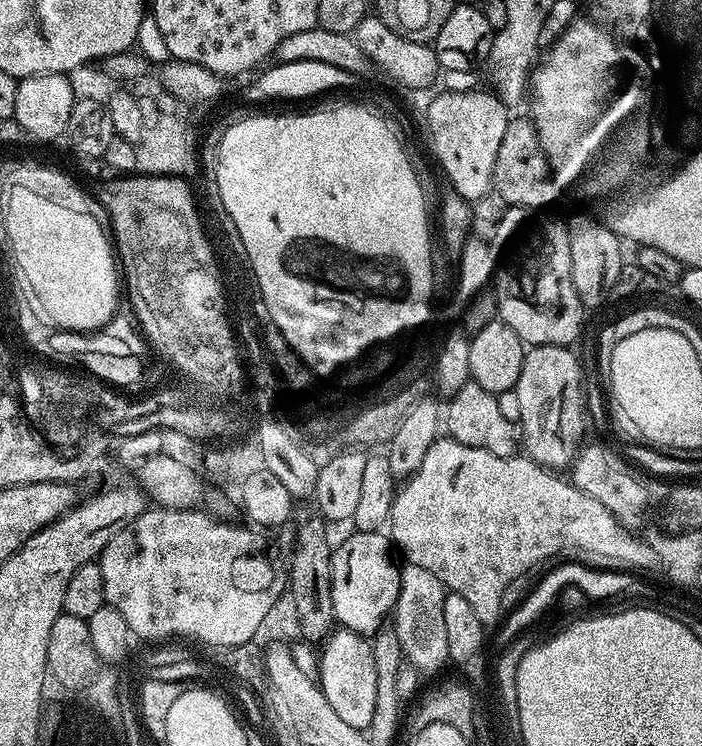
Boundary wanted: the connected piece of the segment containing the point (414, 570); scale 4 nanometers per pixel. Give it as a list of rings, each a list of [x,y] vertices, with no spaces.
[[[409,563],[401,567],[399,596],[392,611],[392,627],[398,636],[405,661],[412,663],[426,676],[438,671],[449,661],[446,621],[443,619],[447,593],[444,584],[439,582],[430,570]]]

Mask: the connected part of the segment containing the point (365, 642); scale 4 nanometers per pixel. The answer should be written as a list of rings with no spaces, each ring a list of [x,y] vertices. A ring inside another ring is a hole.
[[[335,629],[321,647],[319,666],[318,683],[337,715],[355,724],[371,721],[377,704],[377,675],[371,641],[359,632]]]

